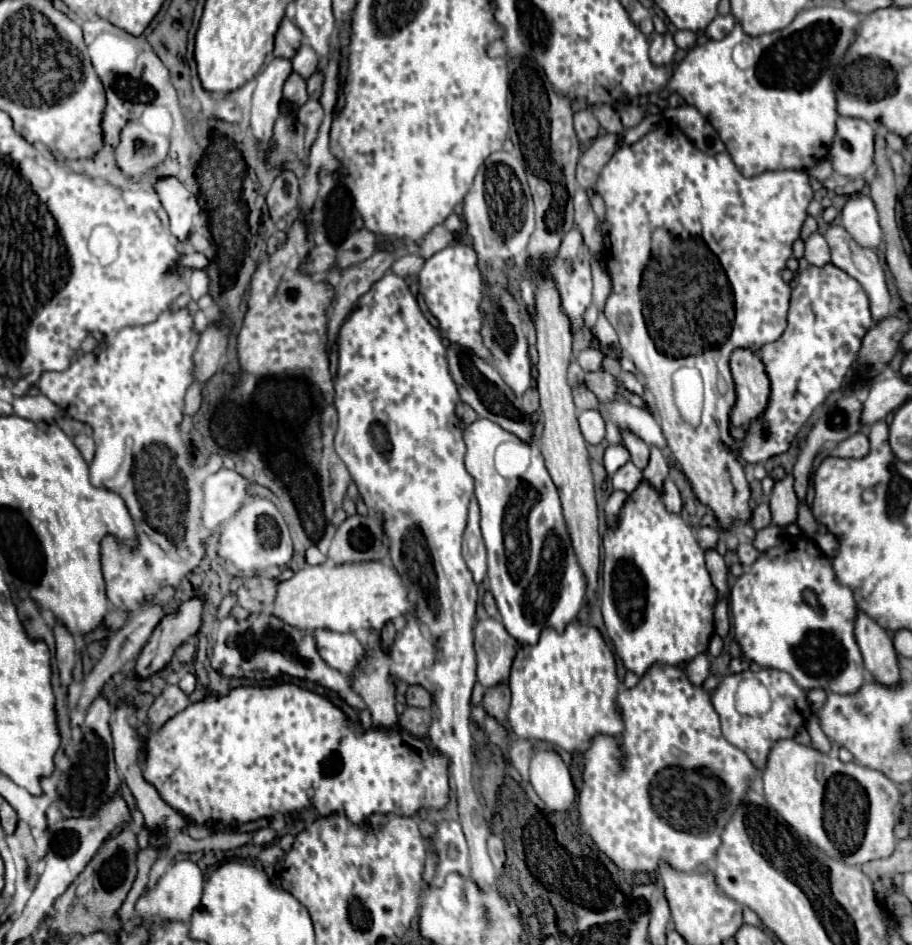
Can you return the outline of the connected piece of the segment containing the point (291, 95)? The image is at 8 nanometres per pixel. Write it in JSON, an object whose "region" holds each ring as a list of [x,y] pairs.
{"region":[[[289,76],[285,82],[285,98],[293,100],[297,106],[303,106],[309,96],[307,96],[307,88],[305,88],[305,80],[301,76]]]}

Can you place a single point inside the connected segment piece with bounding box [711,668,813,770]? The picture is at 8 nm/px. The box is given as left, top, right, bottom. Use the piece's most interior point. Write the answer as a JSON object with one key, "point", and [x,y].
{"point":[755,736]}

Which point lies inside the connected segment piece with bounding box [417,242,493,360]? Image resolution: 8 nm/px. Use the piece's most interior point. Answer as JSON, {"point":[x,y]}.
{"point":[451,281]}

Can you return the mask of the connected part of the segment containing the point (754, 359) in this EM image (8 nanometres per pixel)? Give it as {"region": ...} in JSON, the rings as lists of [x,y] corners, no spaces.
{"region":[[[737,348],[729,358],[729,368],[735,382],[735,406],[731,408],[731,424],[743,426],[765,410],[769,396],[769,380],[761,358],[751,350]]]}

